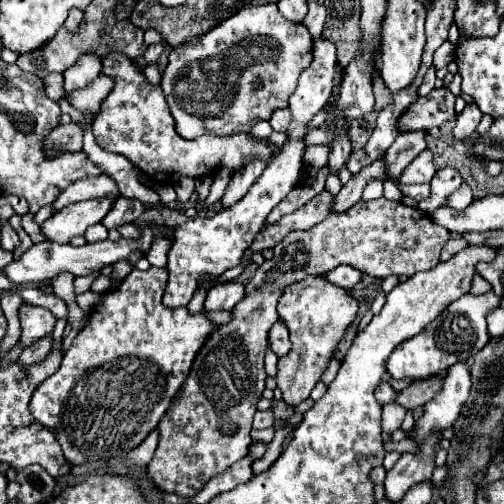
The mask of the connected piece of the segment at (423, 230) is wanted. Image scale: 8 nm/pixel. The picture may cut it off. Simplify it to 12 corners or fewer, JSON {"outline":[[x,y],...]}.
{"outline":[[384,196],[290,232],[158,422],[162,492],[248,454],[284,290],[340,264],[440,262],[452,232]]}

